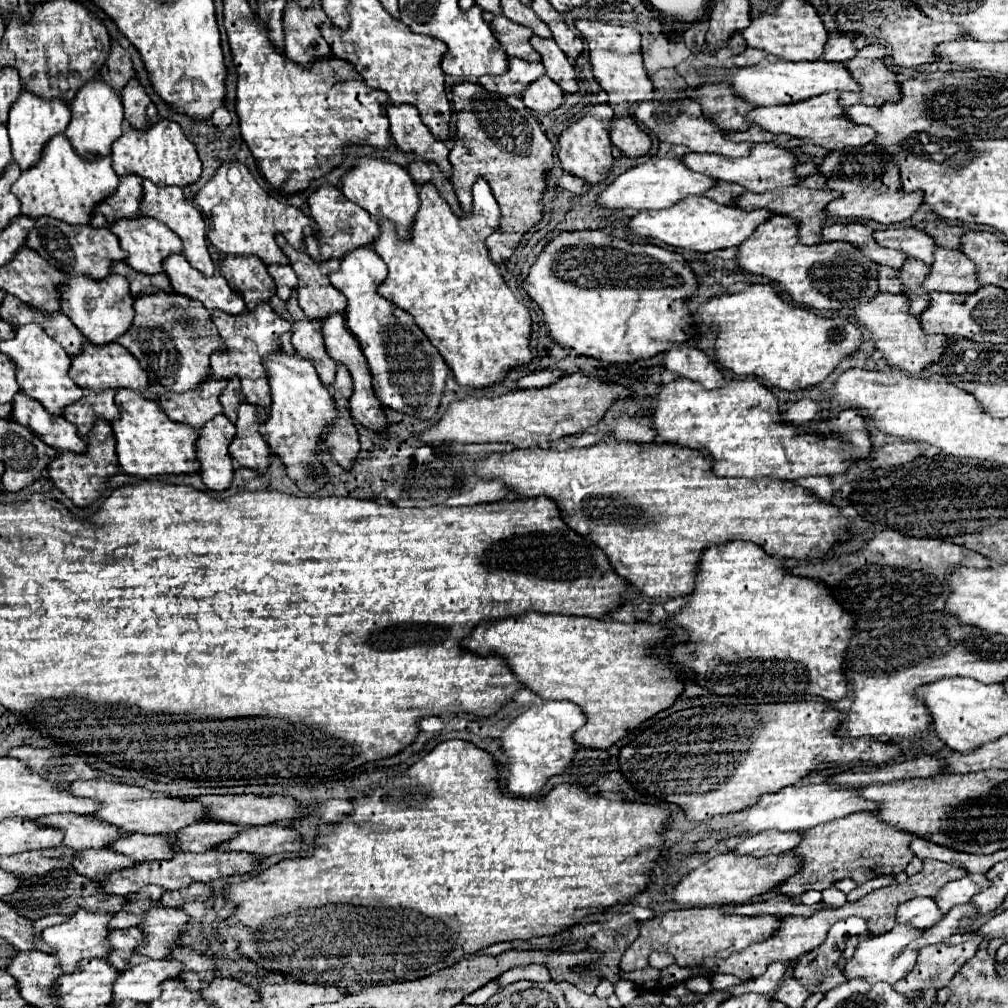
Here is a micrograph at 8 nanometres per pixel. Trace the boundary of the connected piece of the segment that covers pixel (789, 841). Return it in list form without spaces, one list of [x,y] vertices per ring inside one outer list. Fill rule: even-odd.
[[[763,831],[753,837],[743,839],[735,853],[737,855],[753,855],[753,857],[765,857],[765,855],[777,855],[777,853],[787,853],[795,849],[805,831]]]

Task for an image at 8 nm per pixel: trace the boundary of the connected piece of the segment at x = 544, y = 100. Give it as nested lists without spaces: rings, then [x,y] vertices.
[[[543,75],[535,83],[531,83],[531,87],[527,87],[527,91],[523,93],[523,103],[527,109],[549,113],[565,103],[563,95],[563,89],[559,89],[547,75]]]

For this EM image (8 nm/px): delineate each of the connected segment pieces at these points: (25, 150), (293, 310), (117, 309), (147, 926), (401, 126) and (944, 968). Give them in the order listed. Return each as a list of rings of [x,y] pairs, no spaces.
[[[27,89],[21,91],[17,103],[9,111],[9,121],[7,121],[13,159],[15,159],[15,163],[19,163],[21,171],[31,169],[39,161],[43,147],[53,139],[53,135],[61,135],[67,129],[69,119],[71,119],[71,113],[69,113],[69,105],[65,101],[61,101],[61,99],[45,101],[45,99],[35,97]]]
[[[293,291],[291,299],[287,301],[289,313],[293,317],[293,329],[291,329],[291,343],[303,359],[311,361],[321,377],[321,383],[329,387],[329,383],[335,381],[335,371],[337,363],[327,355],[323,335],[321,335],[321,323],[319,321],[309,321],[303,313],[303,309],[297,303],[297,291]]]
[[[111,273],[103,281],[89,279],[85,275],[67,277],[61,291],[61,311],[73,321],[73,325],[93,343],[93,345],[107,345],[115,343],[127,327],[131,327],[131,319],[135,315],[133,301],[135,297],[129,291],[129,283],[123,275]]]
[[[153,907],[145,913],[143,933],[145,945],[137,949],[137,953],[147,955],[151,959],[165,959],[177,947],[177,939],[185,933],[189,925],[189,915],[181,909]]]
[[[387,105],[387,117],[391,121],[391,135],[395,145],[405,151],[413,153],[423,161],[437,163],[445,175],[451,175],[451,163],[447,159],[449,149],[443,141],[435,139],[431,131],[421,123],[419,111],[411,105]]]
[[[973,935],[961,945],[927,945],[919,949],[919,959],[911,973],[895,983],[895,991],[907,995],[909,999],[921,999],[923,991],[935,987],[943,989],[953,975],[977,953],[981,937]]]

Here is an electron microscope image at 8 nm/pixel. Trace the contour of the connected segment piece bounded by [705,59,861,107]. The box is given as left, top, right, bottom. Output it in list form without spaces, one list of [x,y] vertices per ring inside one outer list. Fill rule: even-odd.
[[[819,59],[815,63],[791,63],[791,61],[777,61],[777,63],[769,63],[763,61],[755,67],[743,67],[737,69],[737,73],[731,73],[729,69],[705,69],[707,73],[715,73],[715,71],[725,71],[725,79],[733,81],[733,91],[735,95],[747,99],[749,103],[755,105],[787,105],[787,103],[797,103],[797,99],[811,99],[815,95],[821,93],[829,93],[829,91],[861,91],[859,83],[851,77],[849,69],[845,67],[845,63],[831,63],[825,59]]]

